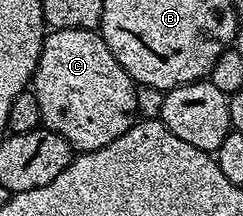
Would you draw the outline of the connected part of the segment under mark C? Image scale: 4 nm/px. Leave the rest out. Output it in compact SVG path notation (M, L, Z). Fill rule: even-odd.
M95 29L51 30L44 38L42 55L30 82L31 92L38 99L38 107L42 107L43 128L62 135L62 139L66 139L73 150L81 153L89 153L98 147L106 147L106 143L114 143L118 135L136 124L136 86L132 76L121 67L118 59L114 59L110 47L106 47Z

